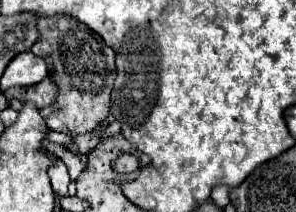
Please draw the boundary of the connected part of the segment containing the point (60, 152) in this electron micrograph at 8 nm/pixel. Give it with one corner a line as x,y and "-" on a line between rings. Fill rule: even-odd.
45,139
42,142
44,148
48,151
53,152
57,157
61,158
65,162
69,169
69,175
71,181
76,181
81,172
86,168
87,156
86,155
76,155
67,150
62,145
50,142

